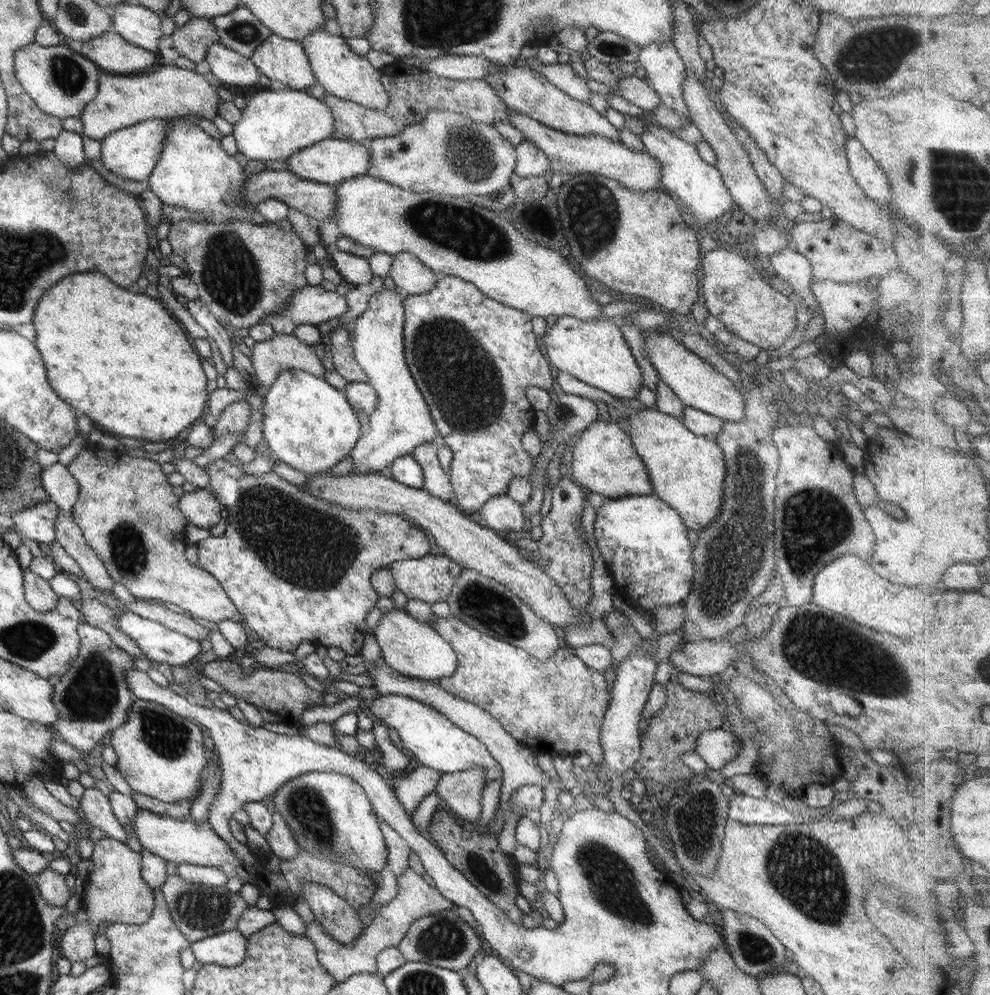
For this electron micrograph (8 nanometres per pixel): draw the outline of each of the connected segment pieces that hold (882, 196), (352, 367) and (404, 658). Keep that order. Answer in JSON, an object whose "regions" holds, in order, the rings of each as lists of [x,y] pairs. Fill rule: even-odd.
{"regions":[[[[852,137],[845,142],[849,169],[858,186],[869,196],[871,202],[891,206],[888,175],[879,167],[862,143]]],[[[344,326],[334,330],[330,349],[334,368],[346,381],[349,383],[368,382],[367,374],[360,368],[354,356],[353,342],[350,341],[350,334],[344,329]]],[[[405,610],[384,613],[372,634],[381,648],[384,662],[400,674],[436,682],[439,678],[451,677],[458,666],[456,651],[436,629],[418,622]]]]}

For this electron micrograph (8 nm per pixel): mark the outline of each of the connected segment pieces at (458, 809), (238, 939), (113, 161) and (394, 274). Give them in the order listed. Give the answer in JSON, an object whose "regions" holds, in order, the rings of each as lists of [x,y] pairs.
{"regions":[[[[476,766],[475,768],[470,768],[470,770],[443,773],[438,779],[438,784],[434,791],[440,796],[442,806],[448,805],[451,808],[450,810],[460,818],[478,824],[478,821],[482,818],[482,792],[487,783],[481,767]]],[[[237,929],[201,939],[191,945],[196,961],[203,966],[236,967],[247,958],[248,938]]],[[[168,119],[142,121],[136,125],[120,128],[101,141],[100,160],[110,172],[122,178],[136,180],[136,182],[146,180],[154,170],[156,162],[160,160],[164,128],[168,130]]],[[[410,253],[395,254],[389,274],[407,296],[428,293],[441,277]]]]}

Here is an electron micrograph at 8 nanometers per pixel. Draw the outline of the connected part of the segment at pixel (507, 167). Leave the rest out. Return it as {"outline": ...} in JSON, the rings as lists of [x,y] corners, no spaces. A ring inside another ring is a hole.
{"outline":[[[432,110],[419,123],[406,126],[397,136],[374,138],[367,141],[370,166],[377,178],[413,192],[433,192],[464,198],[470,194],[484,196],[492,192],[505,192],[510,187],[518,162],[517,150],[500,132],[488,124],[474,122],[464,114],[448,110]]]}

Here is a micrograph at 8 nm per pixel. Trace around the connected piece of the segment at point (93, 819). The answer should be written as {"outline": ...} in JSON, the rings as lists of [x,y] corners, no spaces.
{"outline":[[[96,787],[86,788],[79,802],[80,815],[90,828],[100,828],[106,833],[106,837],[126,842],[127,832],[113,813],[110,799],[102,790]]]}

